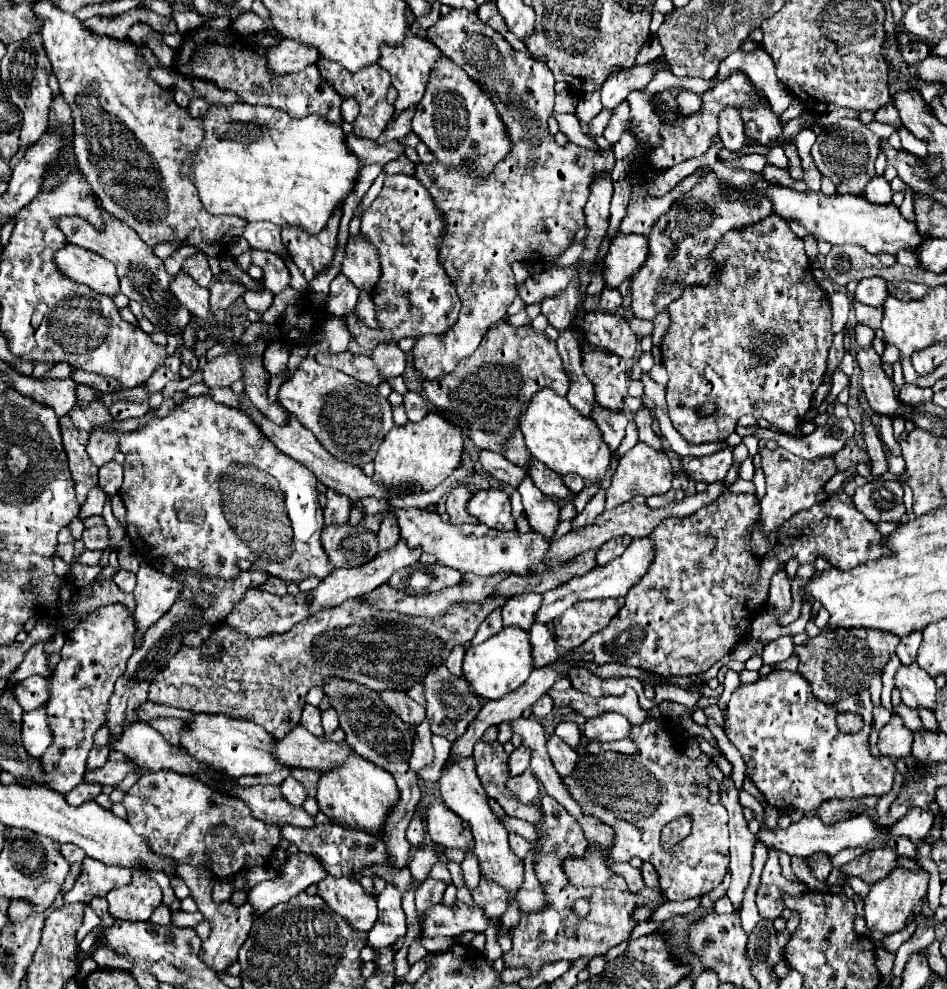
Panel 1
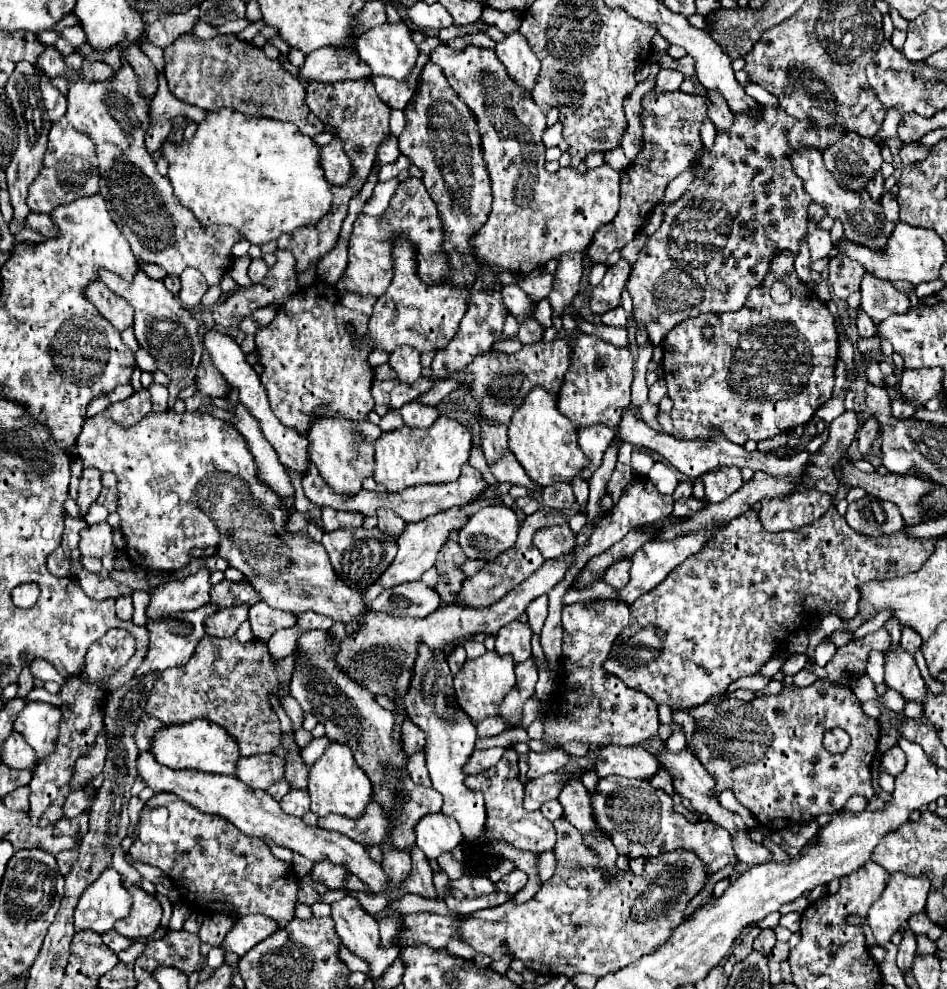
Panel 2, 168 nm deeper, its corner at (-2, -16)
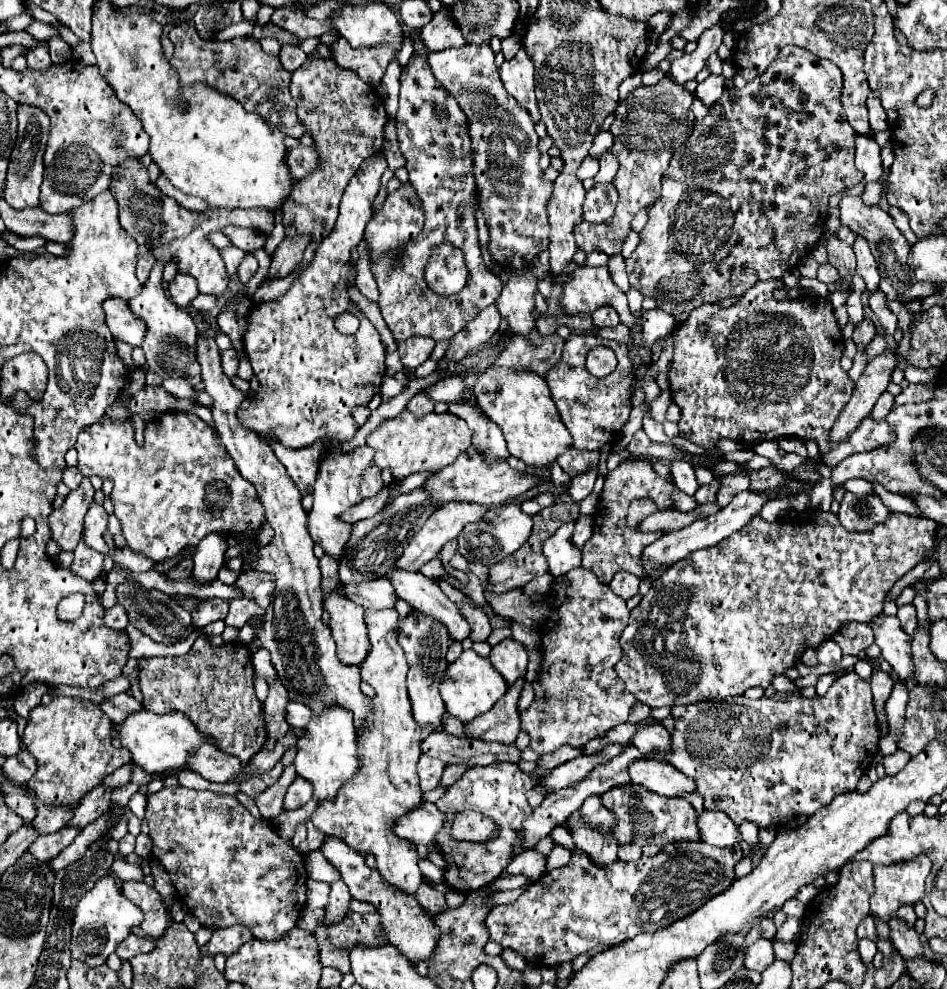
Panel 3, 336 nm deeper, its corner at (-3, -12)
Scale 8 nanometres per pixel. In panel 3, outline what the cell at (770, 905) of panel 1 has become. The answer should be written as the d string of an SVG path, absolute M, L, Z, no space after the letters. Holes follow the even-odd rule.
M758 938L746 952L746 968L764 972L772 962L776 960L774 950L772 950L772 940L768 938Z

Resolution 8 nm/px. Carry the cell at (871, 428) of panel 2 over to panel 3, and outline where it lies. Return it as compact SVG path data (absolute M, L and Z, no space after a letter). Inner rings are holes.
M882 392L878 402L872 408L872 418L874 420L882 420L892 410L892 406L894 406L894 396L890 392Z

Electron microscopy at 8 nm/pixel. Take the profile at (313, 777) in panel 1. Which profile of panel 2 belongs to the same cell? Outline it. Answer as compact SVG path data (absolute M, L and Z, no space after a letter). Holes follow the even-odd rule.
M283 734L281 746L287 750L285 754L285 778L291 784L291 788L299 788L299 790L307 790L307 774L309 774L309 766L305 766L301 762L299 756L299 748L293 742L293 736Z

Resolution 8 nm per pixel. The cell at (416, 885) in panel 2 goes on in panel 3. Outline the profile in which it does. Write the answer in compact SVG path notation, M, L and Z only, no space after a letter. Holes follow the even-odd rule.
M426 878L422 880L422 884L418 886L416 890L416 900L420 902L420 906L432 914L438 914L442 910L446 910L446 900L444 900L444 894L438 892Z

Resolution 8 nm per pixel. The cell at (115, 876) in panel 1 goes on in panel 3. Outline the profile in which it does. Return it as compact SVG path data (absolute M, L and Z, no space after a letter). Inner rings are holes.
M104 874L92 890L88 890L82 900L76 906L74 924L72 924L72 958L78 958L86 964L100 966L106 962L106 958L116 950L116 946L122 942L122 938L128 936L132 926L138 926L142 922L142 912L138 906L134 906L116 886L116 878L110 874Z

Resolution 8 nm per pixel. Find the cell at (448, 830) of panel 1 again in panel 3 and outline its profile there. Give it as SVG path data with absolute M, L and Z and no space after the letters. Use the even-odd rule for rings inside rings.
M422 804L422 808L416 808L410 812L410 816L402 816L398 824L394 826L394 832L406 840L414 840L414 844L434 846L436 834L442 830L446 816L436 808L436 804Z

